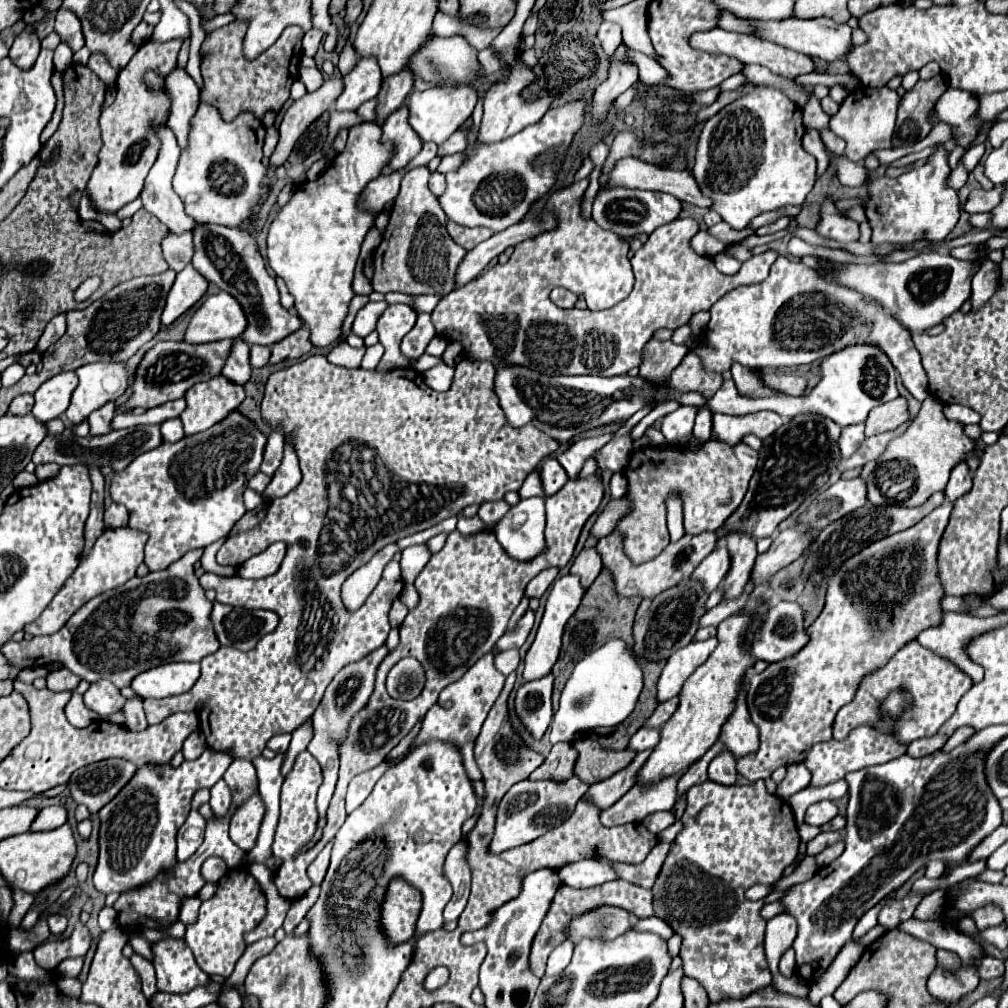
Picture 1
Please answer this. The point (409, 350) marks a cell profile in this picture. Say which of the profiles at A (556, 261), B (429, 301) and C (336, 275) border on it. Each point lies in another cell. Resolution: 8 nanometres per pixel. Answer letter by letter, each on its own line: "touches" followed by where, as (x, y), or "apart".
A: touches (433, 324)
B: touches (424, 311)
C: apart

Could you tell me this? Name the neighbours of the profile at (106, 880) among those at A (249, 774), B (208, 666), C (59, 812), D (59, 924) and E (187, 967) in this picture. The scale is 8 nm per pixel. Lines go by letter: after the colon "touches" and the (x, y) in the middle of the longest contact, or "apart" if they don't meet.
A: touches (227, 768)
B: touches (221, 751)
C: apart
D: apart
E: apart

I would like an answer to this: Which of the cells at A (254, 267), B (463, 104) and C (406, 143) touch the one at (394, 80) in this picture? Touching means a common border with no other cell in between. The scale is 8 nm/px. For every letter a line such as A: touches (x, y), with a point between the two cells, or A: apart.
A: apart
B: touches (408, 95)
C: touches (392, 112)

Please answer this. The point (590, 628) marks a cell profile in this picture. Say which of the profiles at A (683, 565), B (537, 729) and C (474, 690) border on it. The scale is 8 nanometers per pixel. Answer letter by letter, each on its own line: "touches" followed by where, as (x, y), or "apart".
A: touches (615, 587)
B: touches (552, 690)
C: apart

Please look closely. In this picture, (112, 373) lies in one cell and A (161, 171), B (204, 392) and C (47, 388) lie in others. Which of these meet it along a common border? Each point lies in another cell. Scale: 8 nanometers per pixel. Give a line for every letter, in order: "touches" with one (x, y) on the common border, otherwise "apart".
A: apart
B: apart
C: touches (72, 394)

